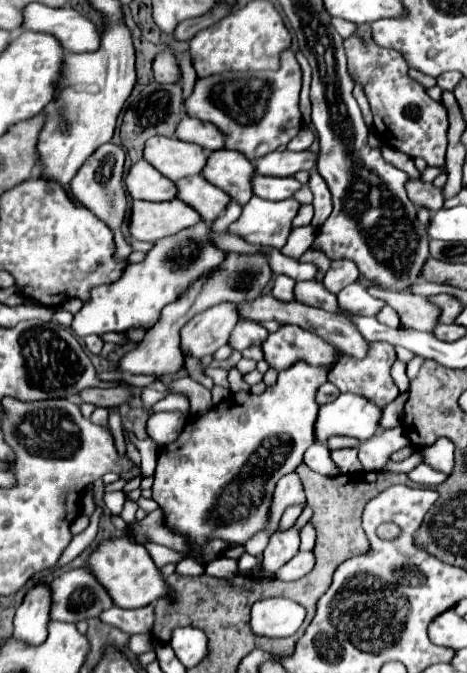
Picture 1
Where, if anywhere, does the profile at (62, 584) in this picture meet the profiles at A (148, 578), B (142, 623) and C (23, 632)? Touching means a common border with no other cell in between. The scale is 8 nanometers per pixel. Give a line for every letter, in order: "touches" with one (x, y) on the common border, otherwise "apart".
A: touches (101, 584)
B: touches (106, 610)
C: touches (50, 600)

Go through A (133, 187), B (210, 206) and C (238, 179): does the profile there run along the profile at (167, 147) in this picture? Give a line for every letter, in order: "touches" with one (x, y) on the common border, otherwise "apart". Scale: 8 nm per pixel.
A: touches (158, 170)
B: touches (187, 176)
C: touches (204, 163)

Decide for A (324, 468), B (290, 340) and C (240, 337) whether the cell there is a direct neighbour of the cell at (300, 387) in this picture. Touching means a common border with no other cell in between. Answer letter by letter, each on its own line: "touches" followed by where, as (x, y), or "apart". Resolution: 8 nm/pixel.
A: touches (306, 450)
B: touches (306, 362)
C: apart

